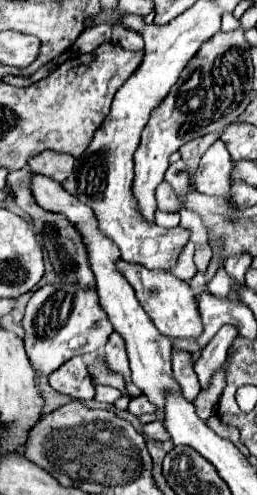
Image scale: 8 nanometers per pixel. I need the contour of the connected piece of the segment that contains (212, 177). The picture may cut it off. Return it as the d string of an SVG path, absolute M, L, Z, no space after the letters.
M217 140L201 158L201 164L197 172L191 176L191 190L201 194L213 194L213 196L225 196L229 194L229 174L231 174L233 162L229 152L225 150L225 144Z

